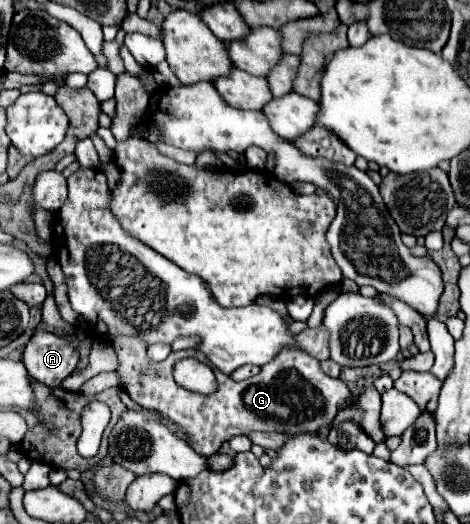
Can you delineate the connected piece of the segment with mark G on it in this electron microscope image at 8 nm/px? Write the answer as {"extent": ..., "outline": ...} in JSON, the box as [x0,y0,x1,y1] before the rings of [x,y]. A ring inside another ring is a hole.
{"extent":[110,336,352,458],"outline":[[[114,336],[114,340],[110,342],[118,354],[118,374],[122,376],[122,388],[128,392],[128,396],[140,406],[158,410],[160,414],[176,422],[180,428],[184,428],[192,436],[190,446],[206,458],[216,454],[218,446],[224,440],[230,440],[238,434],[246,434],[250,430],[276,430],[282,434],[314,432],[322,424],[332,422],[332,418],[340,410],[340,402],[346,402],[346,406],[352,404],[350,390],[346,388],[346,384],[340,378],[326,376],[320,370],[320,362],[312,356],[306,356],[298,348],[280,350],[280,354],[272,362],[262,366],[260,374],[242,382],[232,380],[232,376],[222,374],[218,368],[212,366],[218,380],[218,392],[202,396],[184,390],[174,382],[172,376],[174,364],[182,358],[196,358],[204,362],[206,356],[202,356],[198,350],[172,352],[164,362],[152,364],[146,358],[146,344],[142,344],[142,340]]]}

